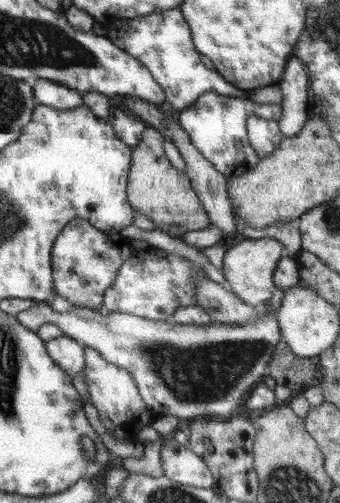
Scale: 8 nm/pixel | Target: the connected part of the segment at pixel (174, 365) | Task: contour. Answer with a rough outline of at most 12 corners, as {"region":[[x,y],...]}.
{"region":[[37,302],[133,375],[150,411],[231,418],[282,341],[247,324],[159,322]]}

